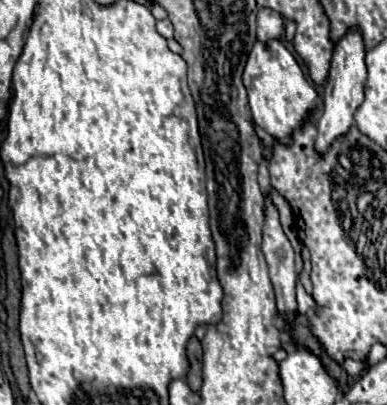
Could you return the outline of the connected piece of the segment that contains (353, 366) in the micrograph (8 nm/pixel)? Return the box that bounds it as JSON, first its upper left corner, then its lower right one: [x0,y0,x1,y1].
[343,359,366,377]

